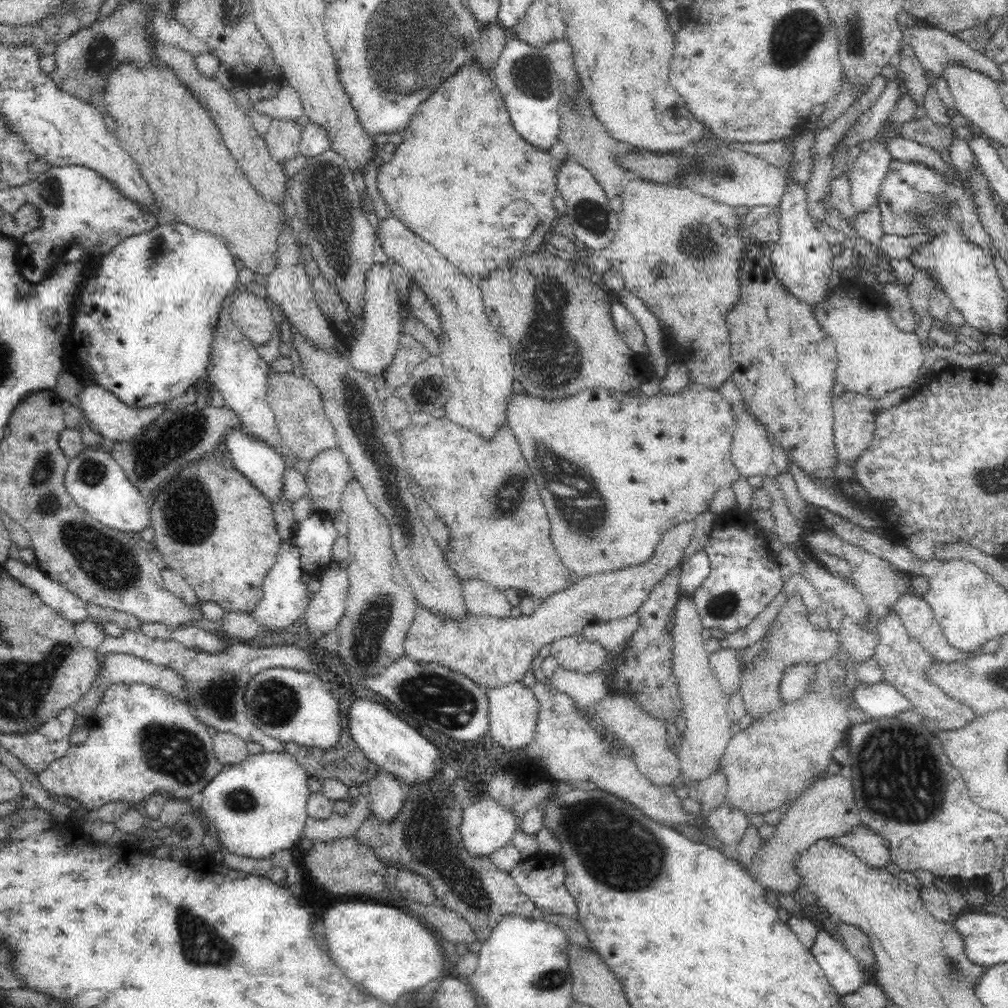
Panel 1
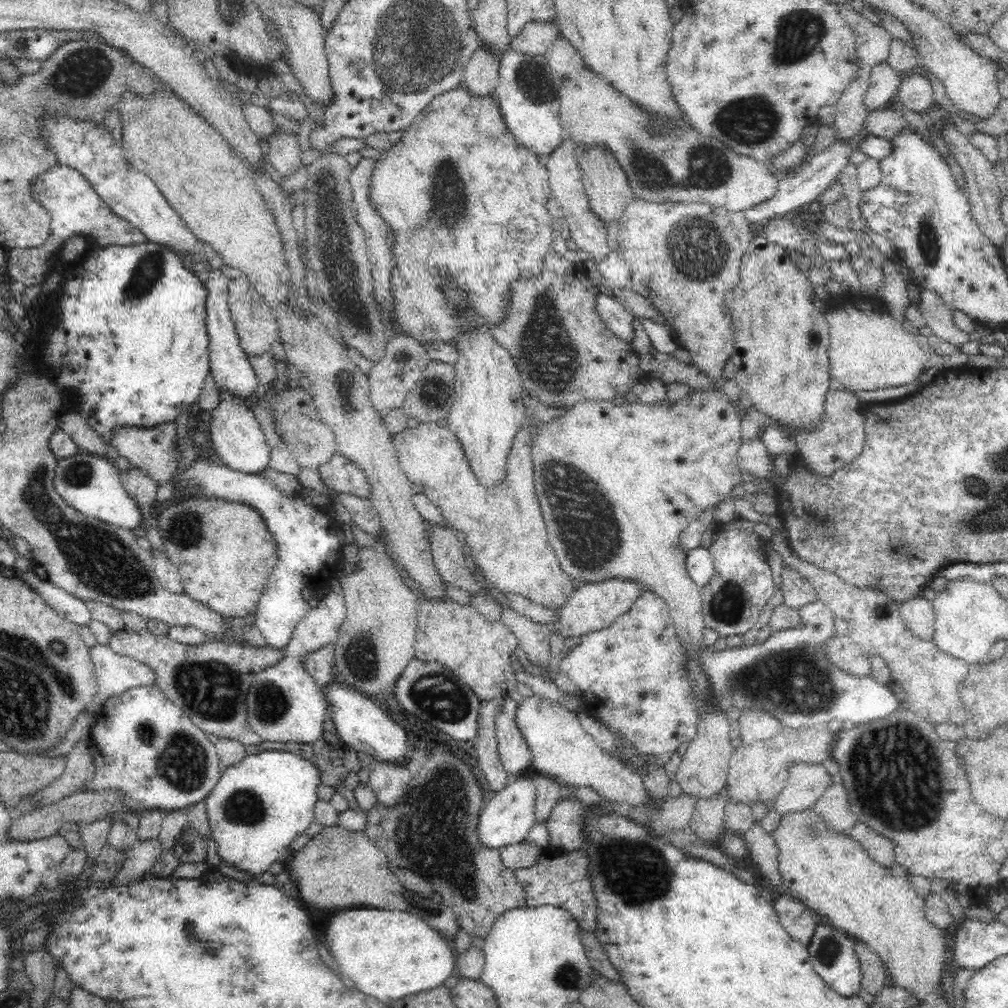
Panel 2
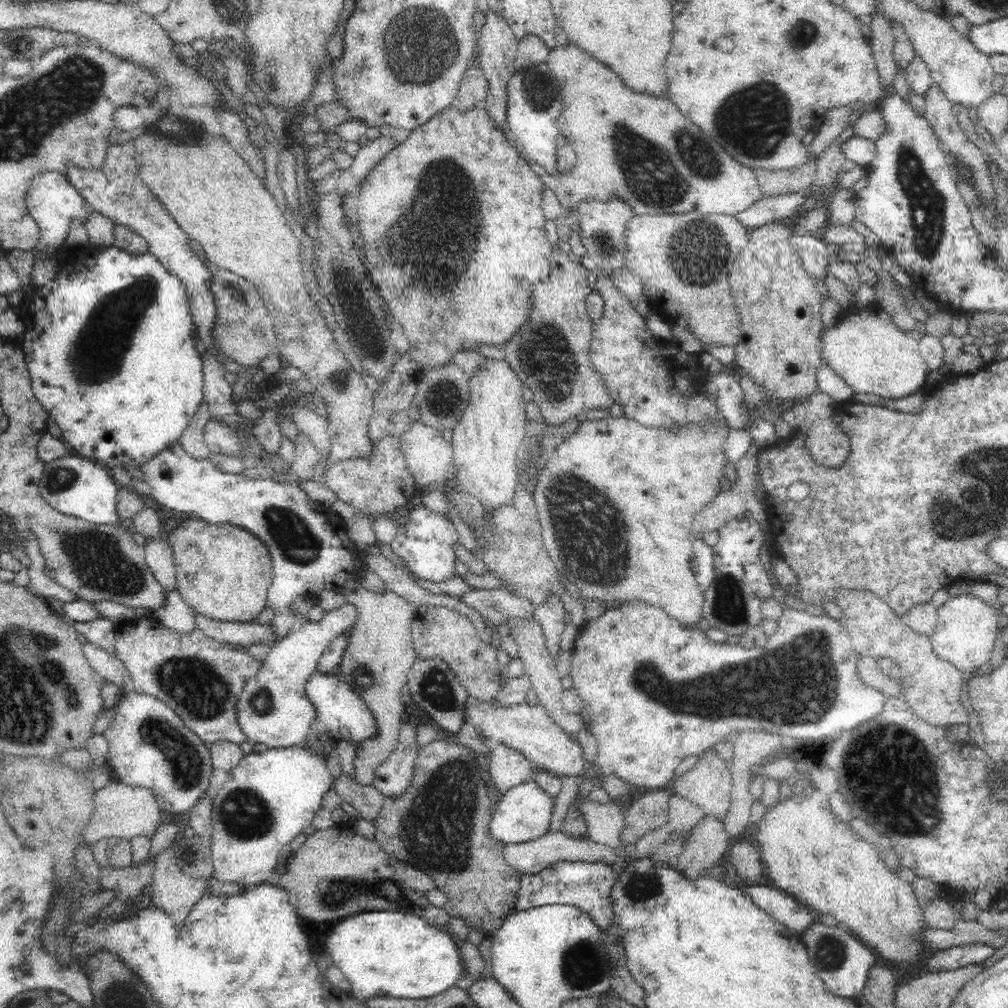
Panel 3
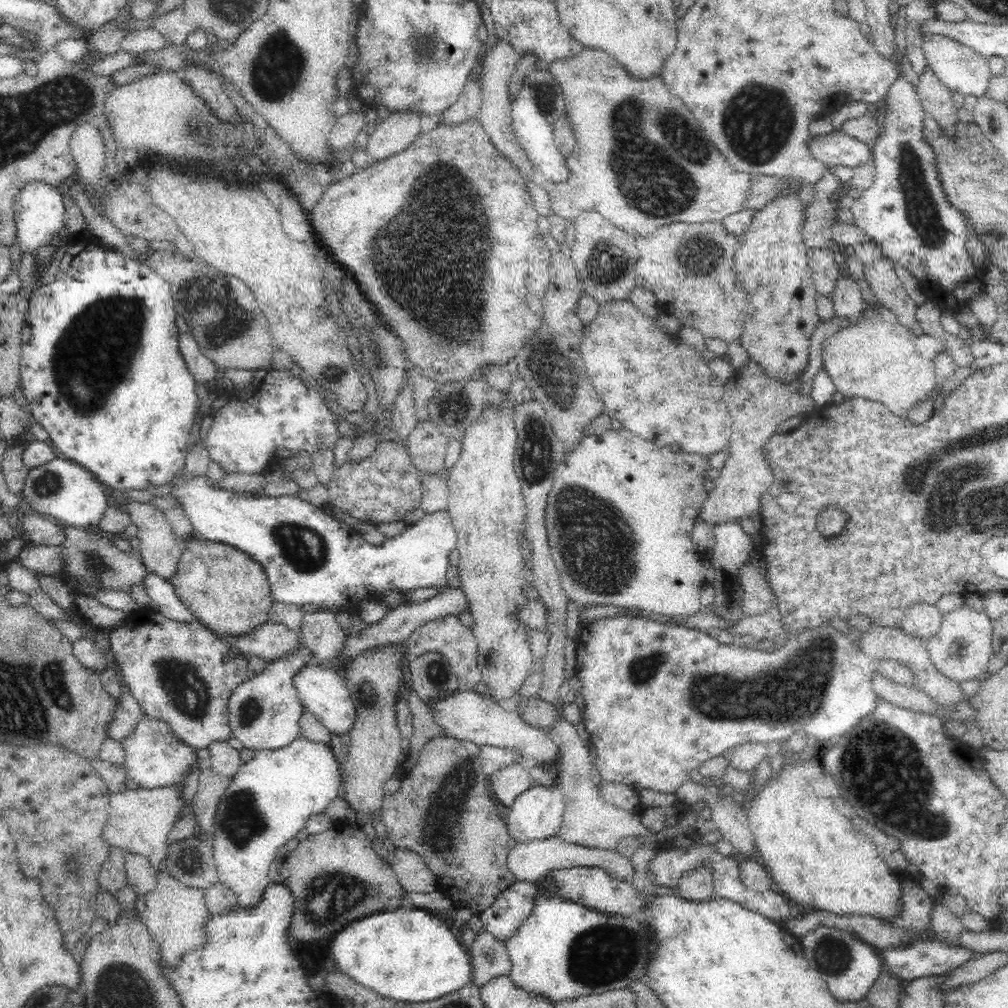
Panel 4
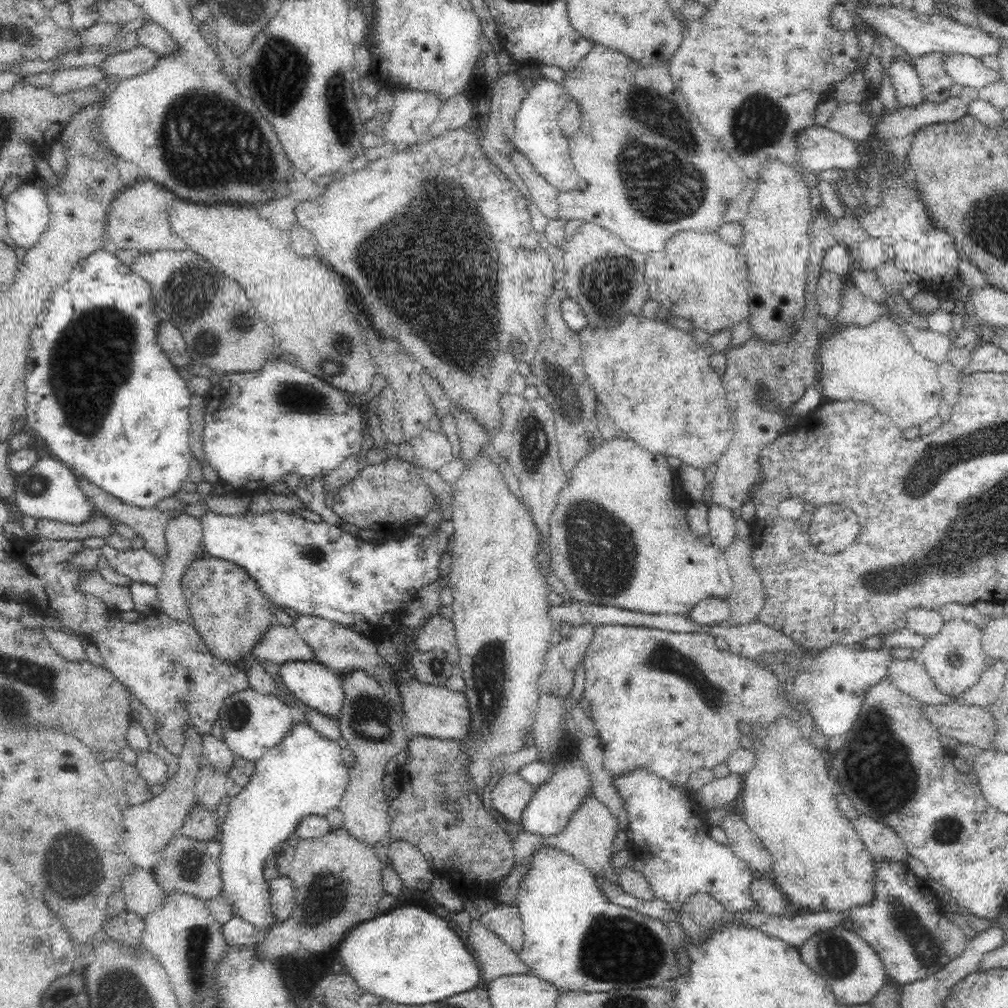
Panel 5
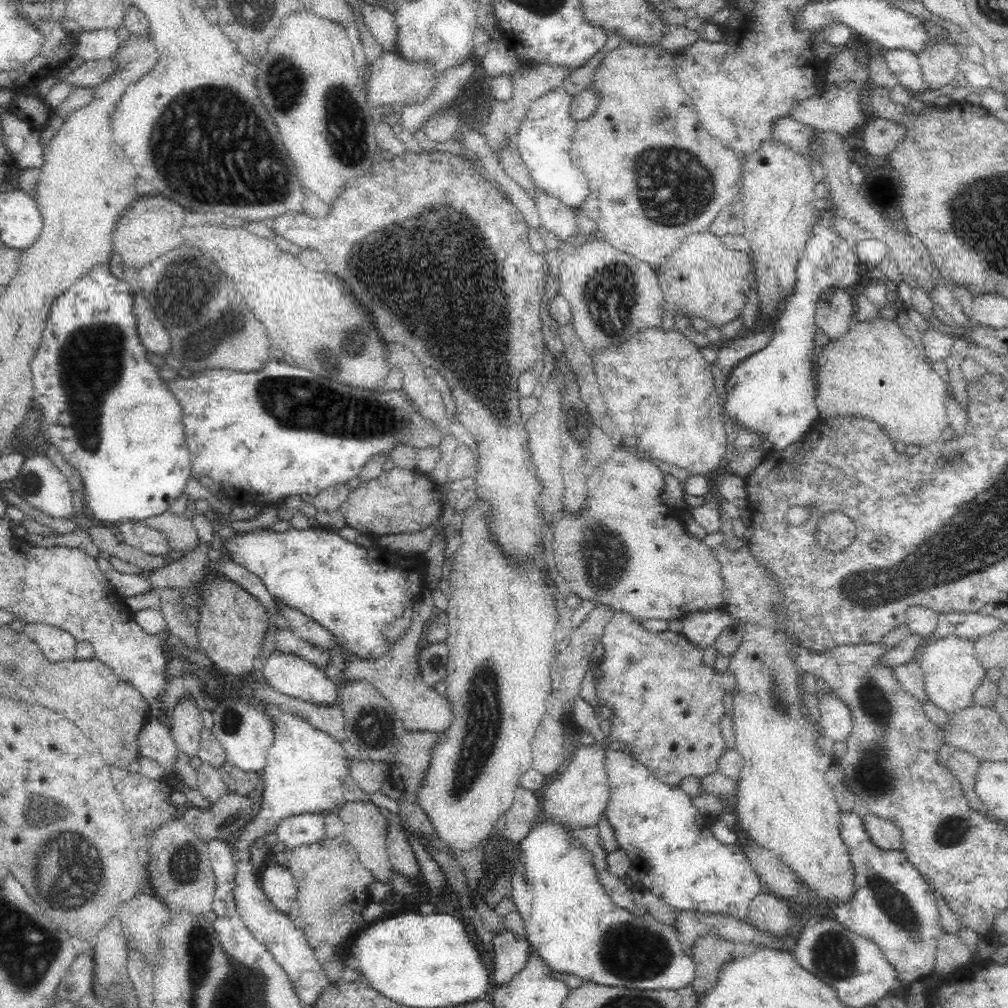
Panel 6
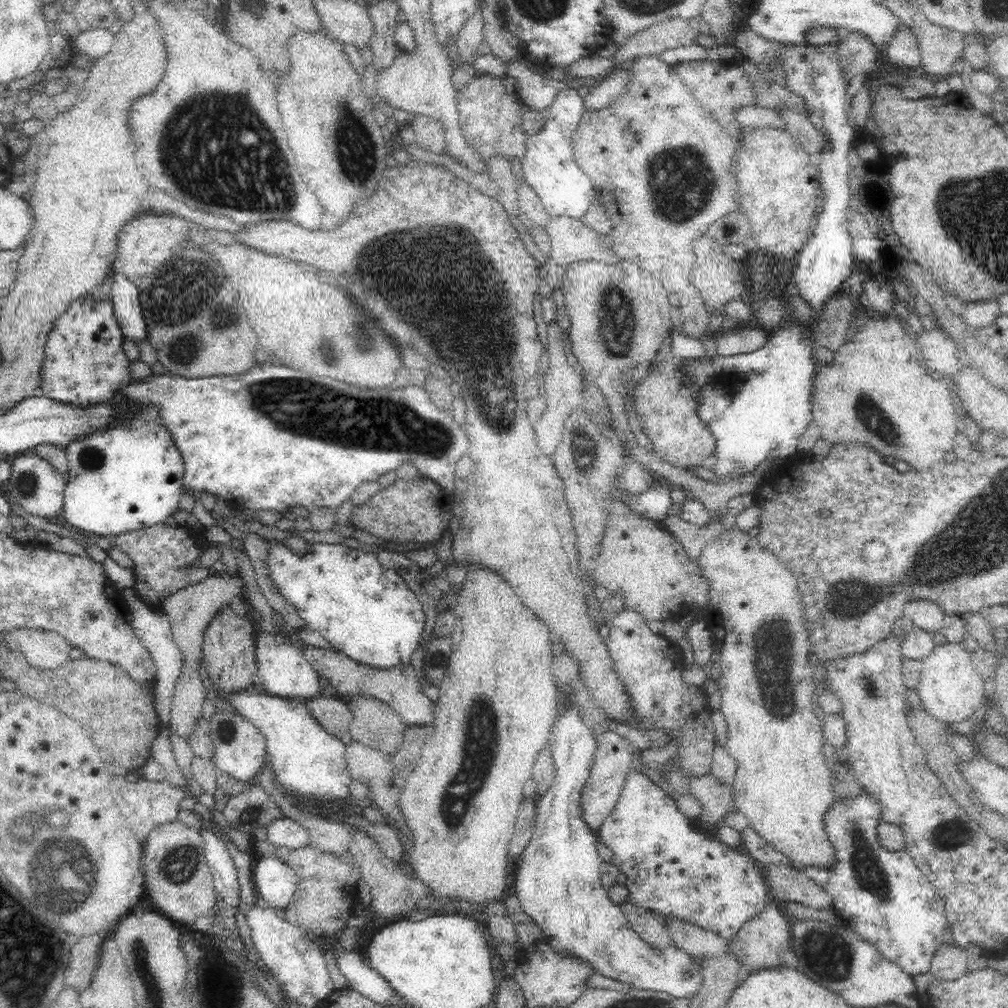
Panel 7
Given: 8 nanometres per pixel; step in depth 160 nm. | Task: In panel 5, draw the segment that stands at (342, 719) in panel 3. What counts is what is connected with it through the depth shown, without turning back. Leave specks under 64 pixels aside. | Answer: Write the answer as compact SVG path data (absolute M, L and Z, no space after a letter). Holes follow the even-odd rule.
M314 661L278 664L282 687L304 705L326 716L340 715L344 692L337 674Z

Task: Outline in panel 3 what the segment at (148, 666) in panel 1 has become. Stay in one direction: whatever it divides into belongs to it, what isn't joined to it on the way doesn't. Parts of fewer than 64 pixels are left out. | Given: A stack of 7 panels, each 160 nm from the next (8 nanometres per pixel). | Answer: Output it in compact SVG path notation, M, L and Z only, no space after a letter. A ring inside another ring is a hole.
M91 642L82 644L82 652L92 669L104 682L112 682L112 684L122 688L131 686L130 675L128 675L126 667L119 657L110 655Z

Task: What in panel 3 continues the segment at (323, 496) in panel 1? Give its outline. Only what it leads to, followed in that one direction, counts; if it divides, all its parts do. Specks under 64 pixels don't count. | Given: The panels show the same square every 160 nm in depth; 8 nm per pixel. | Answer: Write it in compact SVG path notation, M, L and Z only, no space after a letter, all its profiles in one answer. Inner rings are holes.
M394 431L386 434L368 457L346 459L326 468L323 483L338 497L338 501L358 512L376 516L389 516L403 509L418 490L407 467L400 439L394 435Z

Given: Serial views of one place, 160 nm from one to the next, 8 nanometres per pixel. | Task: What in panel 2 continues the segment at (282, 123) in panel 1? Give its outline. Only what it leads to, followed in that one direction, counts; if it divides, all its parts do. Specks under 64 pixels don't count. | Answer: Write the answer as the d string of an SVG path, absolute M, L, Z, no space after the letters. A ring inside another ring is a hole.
M280 133L279 135L270 134L269 140L269 159L278 174L283 178L289 178L303 166L300 159L300 144L297 135L290 133Z

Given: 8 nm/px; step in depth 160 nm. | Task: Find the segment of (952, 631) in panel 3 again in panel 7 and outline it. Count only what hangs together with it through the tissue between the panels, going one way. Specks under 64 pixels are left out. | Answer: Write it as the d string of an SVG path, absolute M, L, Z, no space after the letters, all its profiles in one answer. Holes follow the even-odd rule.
M944 643L935 646L932 652L922 660L917 695L921 701L921 708L945 724L968 720L982 704L984 698L984 682L982 675L972 662L972 653L967 652L957 643Z

